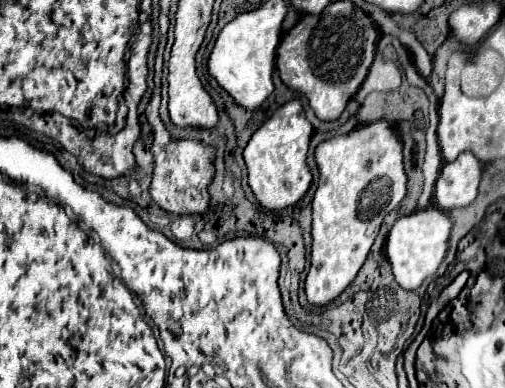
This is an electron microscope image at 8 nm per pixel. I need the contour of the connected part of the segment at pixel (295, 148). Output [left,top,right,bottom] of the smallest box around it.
[243,100,313,210]

